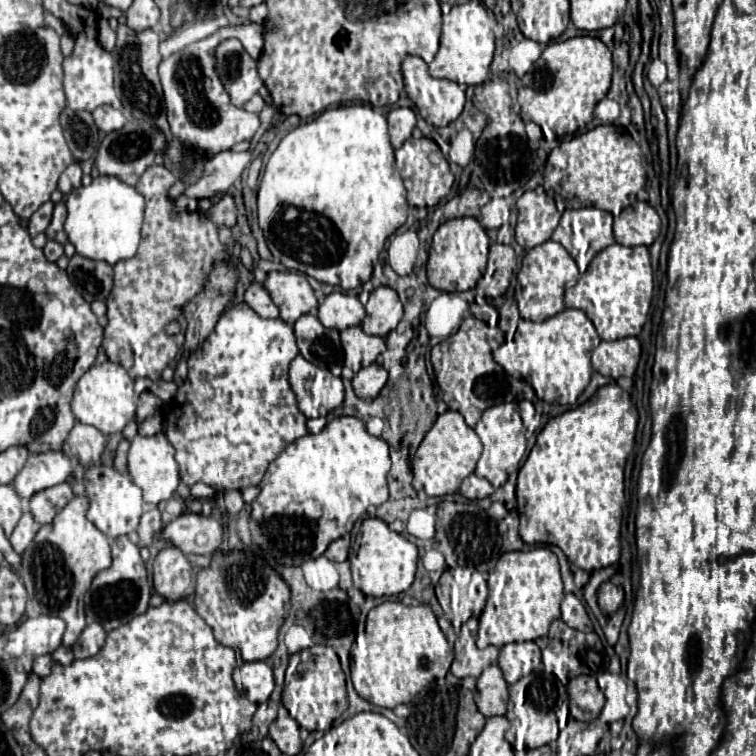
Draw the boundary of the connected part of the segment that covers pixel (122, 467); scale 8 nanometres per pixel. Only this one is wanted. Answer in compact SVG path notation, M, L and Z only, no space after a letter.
M123 439L115 452L114 467L121 473L127 472L127 453L130 447L129 441Z

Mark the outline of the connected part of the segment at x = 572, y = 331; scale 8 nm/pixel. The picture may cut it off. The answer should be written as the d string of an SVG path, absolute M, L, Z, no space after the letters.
M508 299L498 312L498 328L505 334L505 340L493 351L494 360L510 376L525 379L536 391L538 399L556 405L574 405L590 383L590 353L600 341L586 313L580 309L564 309L546 321L534 323L520 318L514 299Z

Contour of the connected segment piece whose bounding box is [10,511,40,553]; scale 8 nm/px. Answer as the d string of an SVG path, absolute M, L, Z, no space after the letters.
M26 511L26 513L22 515L22 519L18 521L14 533L10 535L10 543L12 543L12 547L16 549L16 553L22 553L22 551L32 543L32 539L34 539L36 533L38 533L38 529L40 529L40 525L36 525L32 513Z

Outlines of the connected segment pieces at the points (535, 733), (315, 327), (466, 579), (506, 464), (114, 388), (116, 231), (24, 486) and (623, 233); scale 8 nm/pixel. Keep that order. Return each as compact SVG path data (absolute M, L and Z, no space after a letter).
M530 673L522 677L516 685L510 685L510 701L508 701L508 721L510 728L505 734L506 740L515 751L536 749L556 741L558 737L558 717L556 717L556 699L568 698L566 686L554 677L544 673Z
M306 313L294 323L294 333L300 355L306 361L340 375L344 353L336 329L326 329L314 313Z
M457 566L445 571L435 586L435 595L445 617L451 622L443 615L442 619L438 617L440 628L447 635L452 626L459 632L471 616L481 615L489 590L486 578L476 569Z
M504 403L504 405L494 405L492 409L486 409L484 417L476 423L474 431L484 445L482 457L478 459L474 473L478 477L488 479L492 483L492 487L498 489L506 483L508 475L514 473L520 467L520 459L526 451L526 437L524 437L526 429L524 429L524 423L522 423L522 417L520 417L518 403Z
M104 361L100 365L92 365L78 381L74 389L72 399L72 413L76 421L86 423L102 431L104 435L120 433L128 421L136 415L136 403L138 395L134 393L134 381L128 377L126 369L122 365L116 365L112 361Z
M96 177L88 187L74 189L68 195L66 209L68 219L64 231L78 255L92 261L106 261L108 265L136 255L144 217L144 197L140 197L134 187L124 185L116 177Z
M62 451L30 455L24 469L16 475L12 487L20 499L28 501L32 495L64 483L70 473L70 459Z
M636 201L614 219L616 243L624 247L646 245L650 247L660 233L658 213L644 201Z

